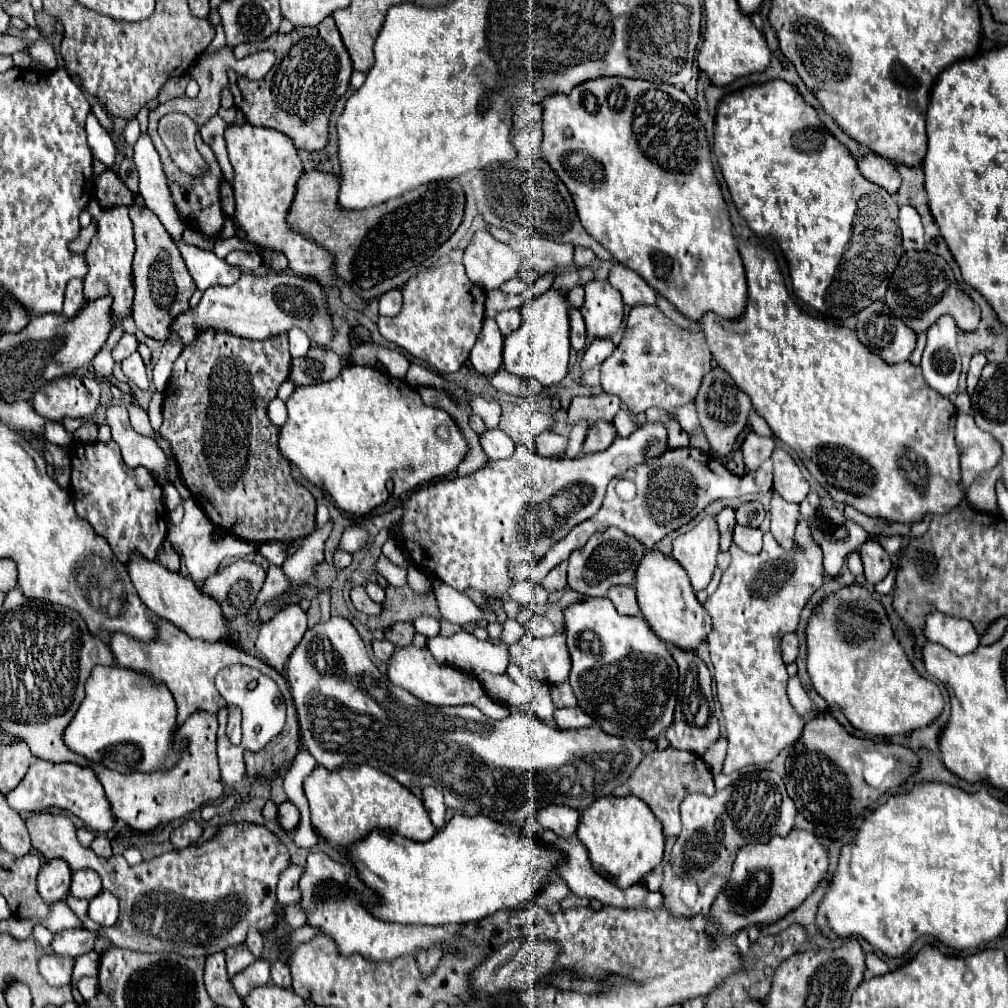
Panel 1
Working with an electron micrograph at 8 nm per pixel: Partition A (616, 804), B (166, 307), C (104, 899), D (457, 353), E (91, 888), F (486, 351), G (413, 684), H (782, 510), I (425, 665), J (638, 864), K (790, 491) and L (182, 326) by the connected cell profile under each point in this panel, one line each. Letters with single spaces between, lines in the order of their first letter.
A J
B
C
D
E
F
G I
H
K
L

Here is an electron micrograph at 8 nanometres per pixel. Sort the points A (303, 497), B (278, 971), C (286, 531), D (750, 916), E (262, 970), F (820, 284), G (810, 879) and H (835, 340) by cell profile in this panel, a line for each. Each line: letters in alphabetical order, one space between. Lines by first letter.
A C
B
D G
E
F
H

